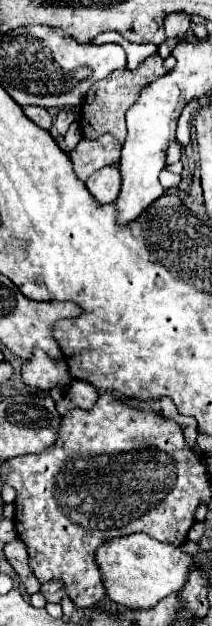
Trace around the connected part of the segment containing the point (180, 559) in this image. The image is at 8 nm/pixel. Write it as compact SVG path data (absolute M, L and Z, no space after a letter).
M133 533L129 537L117 537L103 543L101 549L95 551L95 561L101 571L105 593L113 603L129 609L151 609L157 601L177 593L183 587L191 565L191 555L145 533Z

